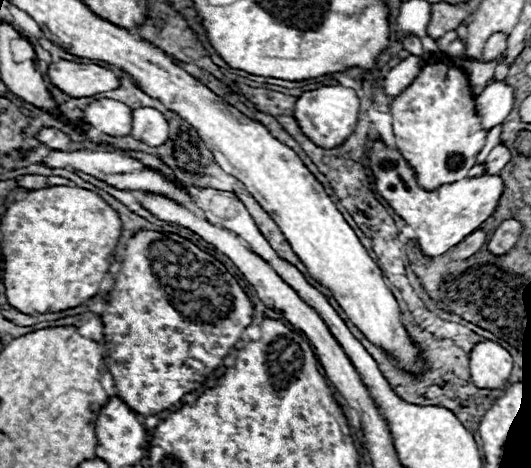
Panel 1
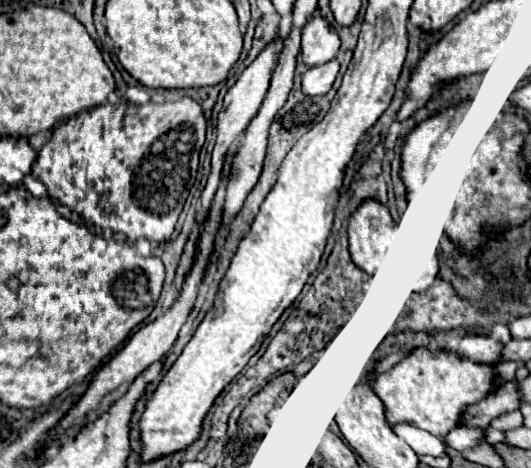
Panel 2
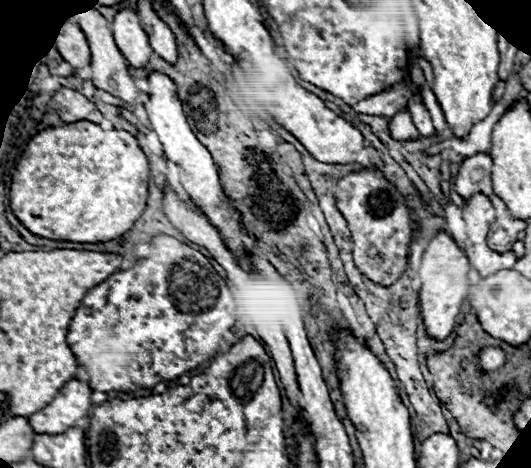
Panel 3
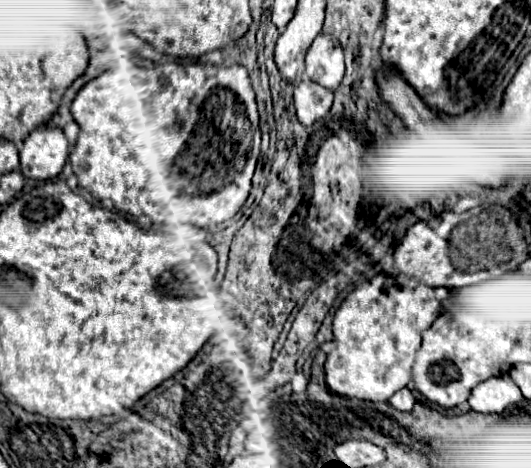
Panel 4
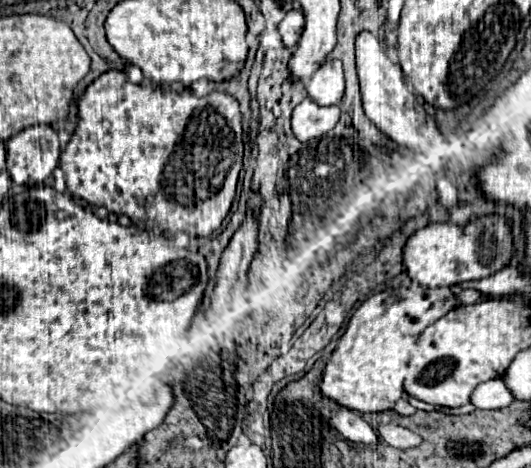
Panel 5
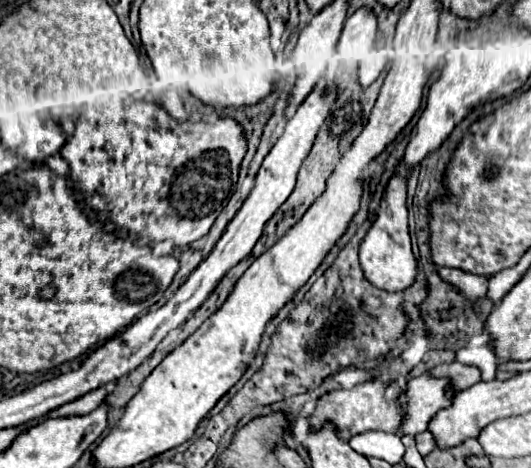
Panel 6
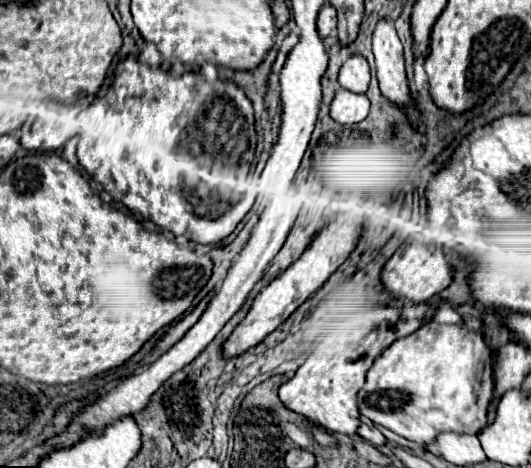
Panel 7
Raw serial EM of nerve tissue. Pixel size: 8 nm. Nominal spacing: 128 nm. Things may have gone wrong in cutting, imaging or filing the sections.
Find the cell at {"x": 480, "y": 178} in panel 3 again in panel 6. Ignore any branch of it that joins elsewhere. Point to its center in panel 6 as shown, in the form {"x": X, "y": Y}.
{"x": 463, "y": 377}

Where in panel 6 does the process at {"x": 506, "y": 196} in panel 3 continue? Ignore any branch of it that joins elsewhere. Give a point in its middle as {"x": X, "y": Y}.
{"x": 472, "y": 410}

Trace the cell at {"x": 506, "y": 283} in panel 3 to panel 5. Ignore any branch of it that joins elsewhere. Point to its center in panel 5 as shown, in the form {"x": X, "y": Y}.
{"x": 367, "y": 369}

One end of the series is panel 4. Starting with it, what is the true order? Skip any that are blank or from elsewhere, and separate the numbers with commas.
4, 5, 7, 1, 2, 6, 3

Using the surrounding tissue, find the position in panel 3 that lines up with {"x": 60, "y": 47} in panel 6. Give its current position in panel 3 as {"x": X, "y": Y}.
{"x": 18, "y": 320}

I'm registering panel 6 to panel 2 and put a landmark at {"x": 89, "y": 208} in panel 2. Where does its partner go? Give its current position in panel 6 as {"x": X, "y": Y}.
{"x": 118, "y": 197}

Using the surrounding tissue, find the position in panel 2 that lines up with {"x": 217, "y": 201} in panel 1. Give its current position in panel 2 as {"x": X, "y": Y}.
{"x": 254, "y": 158}

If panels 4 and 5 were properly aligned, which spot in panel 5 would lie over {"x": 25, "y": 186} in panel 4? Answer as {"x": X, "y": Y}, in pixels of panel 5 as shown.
{"x": 17, "y": 183}

